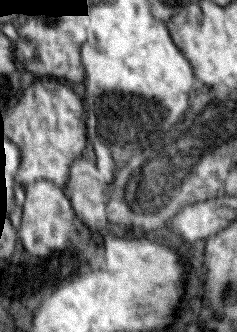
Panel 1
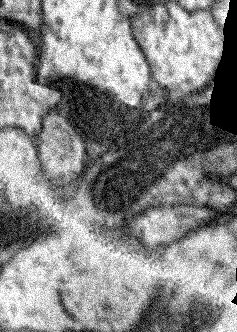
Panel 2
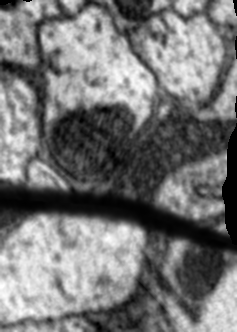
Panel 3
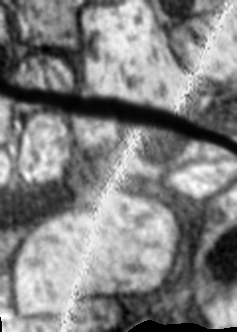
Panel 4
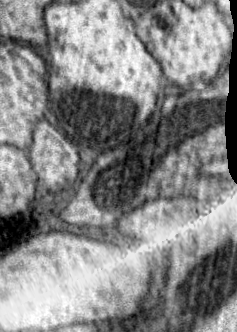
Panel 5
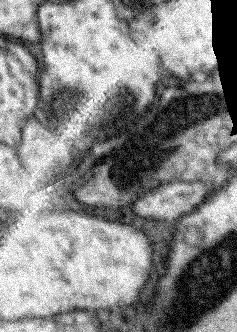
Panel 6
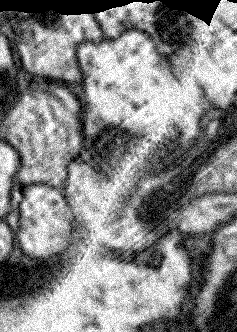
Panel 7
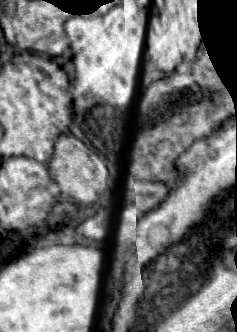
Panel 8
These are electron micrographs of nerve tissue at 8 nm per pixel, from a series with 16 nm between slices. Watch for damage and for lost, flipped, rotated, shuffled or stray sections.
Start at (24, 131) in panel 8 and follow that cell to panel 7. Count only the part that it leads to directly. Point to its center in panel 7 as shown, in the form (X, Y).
(45, 127)

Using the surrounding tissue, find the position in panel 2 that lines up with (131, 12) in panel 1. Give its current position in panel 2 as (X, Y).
(98, 3)

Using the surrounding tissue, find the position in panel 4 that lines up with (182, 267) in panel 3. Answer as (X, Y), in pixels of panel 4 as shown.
(217, 255)

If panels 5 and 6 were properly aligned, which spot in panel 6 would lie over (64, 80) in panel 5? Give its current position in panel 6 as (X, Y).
(55, 79)

